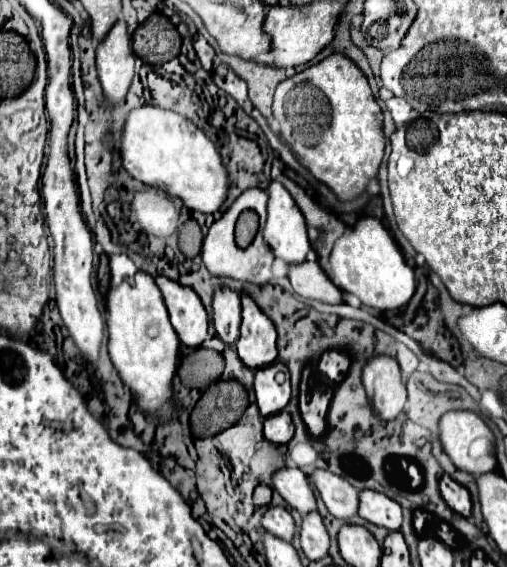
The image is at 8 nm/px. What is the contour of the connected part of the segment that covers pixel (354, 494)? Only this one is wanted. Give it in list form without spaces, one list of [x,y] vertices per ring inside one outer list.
[[[315,469],[313,483],[331,515],[335,515],[339,519],[349,519],[357,513],[359,491],[355,487],[351,487],[351,483],[347,483],[347,479],[339,477],[331,471]]]

